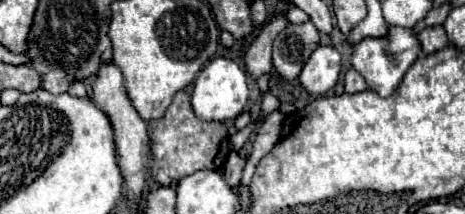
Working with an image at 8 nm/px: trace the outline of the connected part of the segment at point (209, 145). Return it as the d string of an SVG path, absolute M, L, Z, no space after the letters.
M181 90L173 96L171 106L165 116L159 120L151 120L149 124L151 136L151 174L161 186L175 186L183 176L195 174L199 170L219 168L229 154L231 142L227 134L227 126L223 122L203 122L191 110L191 96Z

